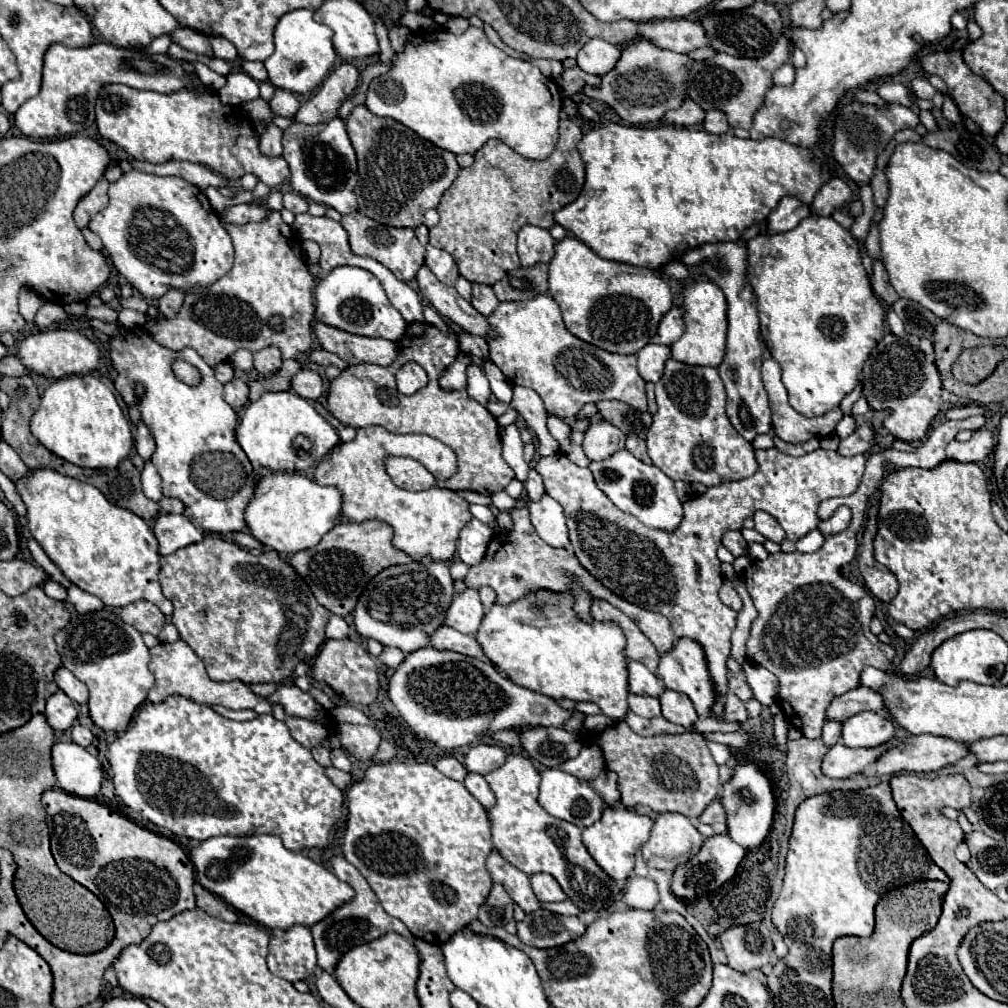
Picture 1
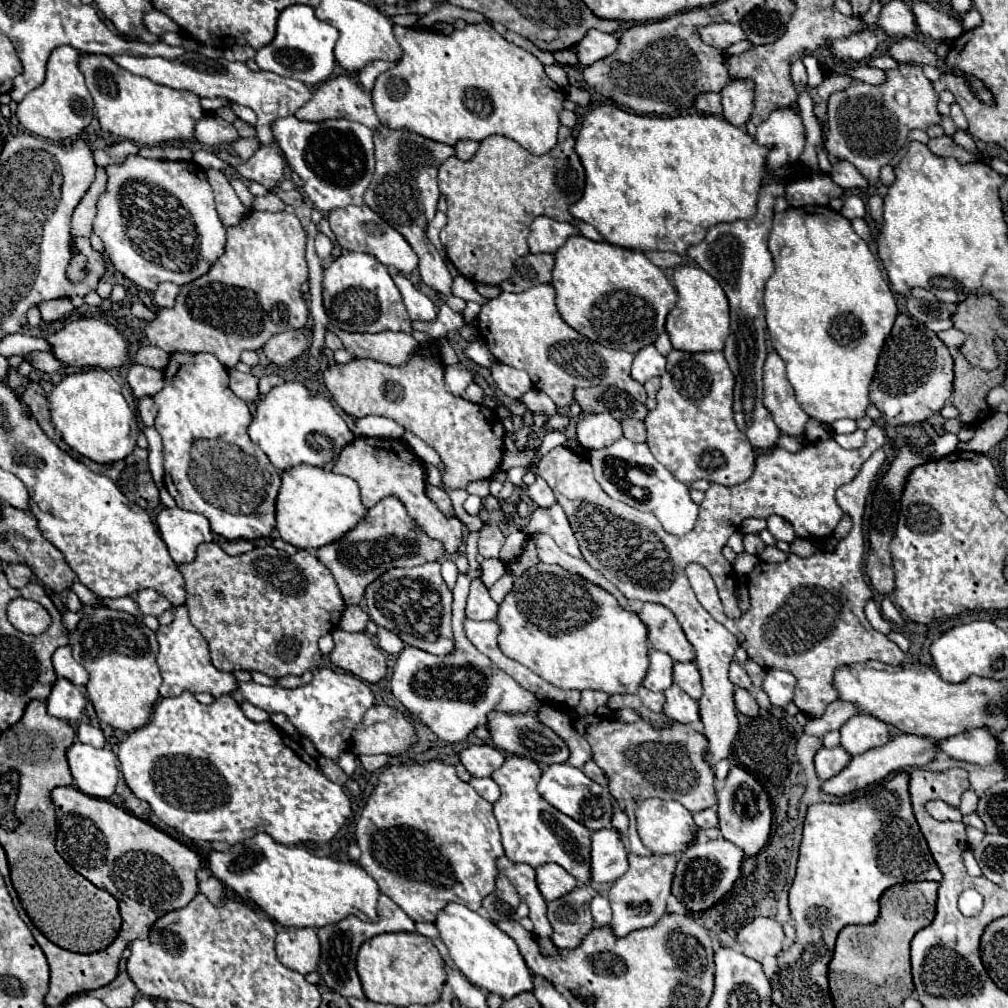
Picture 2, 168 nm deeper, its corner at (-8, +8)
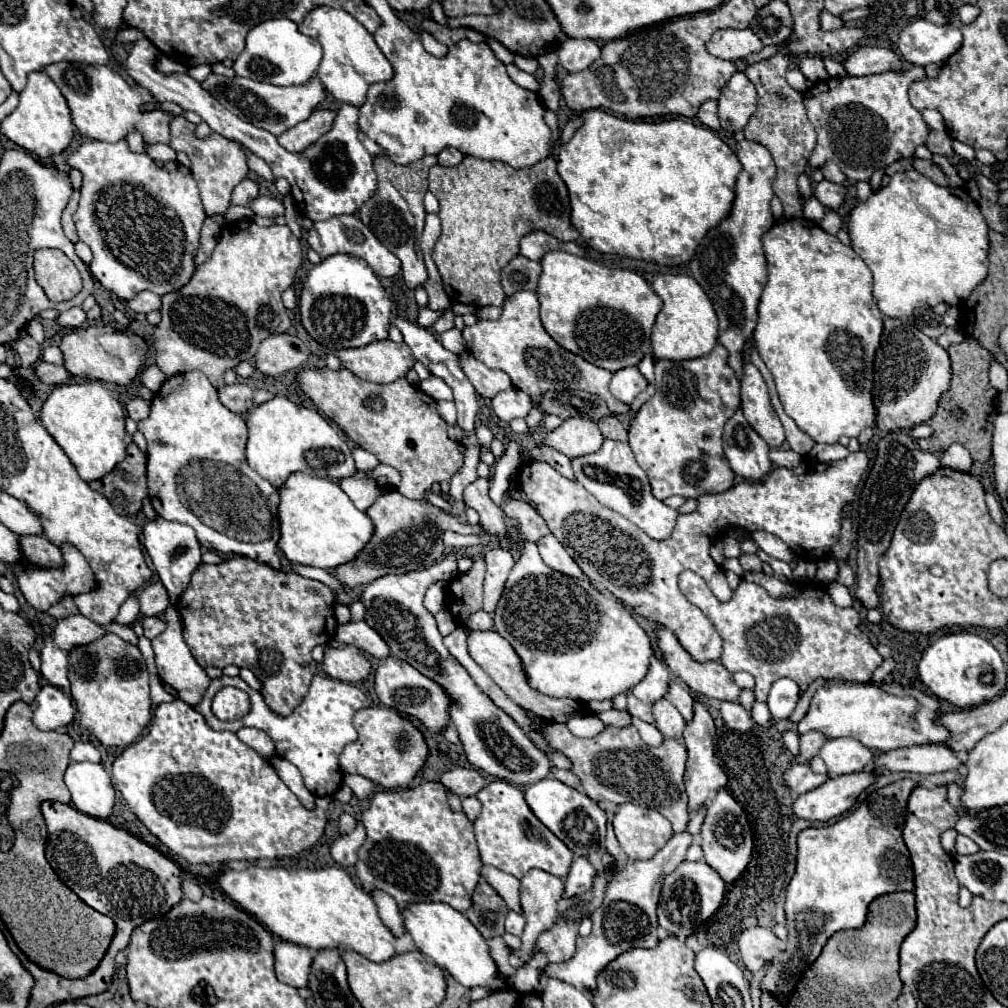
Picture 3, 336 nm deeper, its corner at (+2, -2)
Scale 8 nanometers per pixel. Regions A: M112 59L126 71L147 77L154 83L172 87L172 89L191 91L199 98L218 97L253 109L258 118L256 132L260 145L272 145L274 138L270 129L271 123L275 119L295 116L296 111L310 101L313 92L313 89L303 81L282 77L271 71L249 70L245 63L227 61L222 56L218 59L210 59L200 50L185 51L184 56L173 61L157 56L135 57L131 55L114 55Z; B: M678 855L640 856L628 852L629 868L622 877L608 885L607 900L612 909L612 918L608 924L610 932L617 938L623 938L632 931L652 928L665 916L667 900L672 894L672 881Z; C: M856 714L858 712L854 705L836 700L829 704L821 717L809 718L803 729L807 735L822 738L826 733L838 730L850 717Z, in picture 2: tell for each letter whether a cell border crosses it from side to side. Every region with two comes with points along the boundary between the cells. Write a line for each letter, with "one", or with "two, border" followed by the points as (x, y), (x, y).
A: one
B: one
C: one

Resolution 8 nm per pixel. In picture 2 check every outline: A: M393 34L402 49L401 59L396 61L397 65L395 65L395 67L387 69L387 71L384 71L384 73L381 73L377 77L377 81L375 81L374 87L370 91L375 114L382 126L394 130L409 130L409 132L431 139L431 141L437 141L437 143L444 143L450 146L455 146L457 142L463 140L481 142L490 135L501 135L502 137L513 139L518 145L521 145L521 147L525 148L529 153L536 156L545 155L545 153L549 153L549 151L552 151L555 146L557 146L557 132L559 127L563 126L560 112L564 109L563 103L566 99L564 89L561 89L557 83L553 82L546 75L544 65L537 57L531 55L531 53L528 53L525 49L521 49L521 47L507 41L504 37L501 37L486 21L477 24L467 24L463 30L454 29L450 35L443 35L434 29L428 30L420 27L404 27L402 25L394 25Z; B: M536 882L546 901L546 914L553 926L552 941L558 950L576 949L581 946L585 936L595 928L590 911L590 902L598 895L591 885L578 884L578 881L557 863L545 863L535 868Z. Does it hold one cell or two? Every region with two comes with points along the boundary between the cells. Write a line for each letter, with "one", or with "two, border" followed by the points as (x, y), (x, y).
A: one
B: two, border (578, 886), (575, 886), (563, 896), (546, 902)

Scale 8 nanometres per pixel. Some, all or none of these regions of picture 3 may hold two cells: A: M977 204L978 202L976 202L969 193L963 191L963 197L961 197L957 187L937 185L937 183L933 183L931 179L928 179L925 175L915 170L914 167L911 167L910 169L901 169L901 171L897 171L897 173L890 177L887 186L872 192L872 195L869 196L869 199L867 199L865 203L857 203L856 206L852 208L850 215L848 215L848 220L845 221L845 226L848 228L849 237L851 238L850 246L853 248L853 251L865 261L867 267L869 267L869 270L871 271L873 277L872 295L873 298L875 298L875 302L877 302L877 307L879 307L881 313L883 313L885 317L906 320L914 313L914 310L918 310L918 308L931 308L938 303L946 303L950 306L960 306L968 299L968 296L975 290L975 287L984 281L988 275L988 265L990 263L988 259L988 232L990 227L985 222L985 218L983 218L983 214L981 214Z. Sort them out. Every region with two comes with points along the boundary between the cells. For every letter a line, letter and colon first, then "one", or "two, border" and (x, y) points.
A: one

